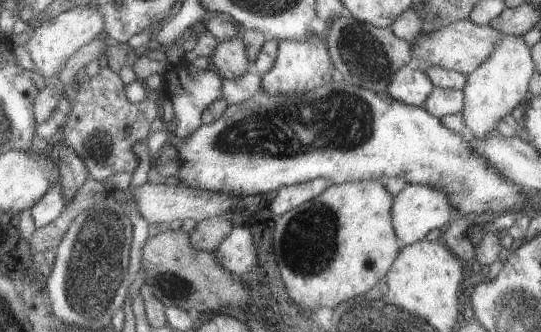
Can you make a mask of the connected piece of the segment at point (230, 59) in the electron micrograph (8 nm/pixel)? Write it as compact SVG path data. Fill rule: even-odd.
M236 35L232 39L220 41L212 63L224 79L238 79L240 75L248 73L252 69L252 61L248 59L248 47L244 43L244 37Z

